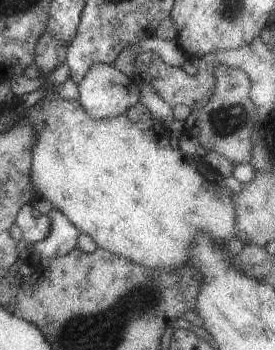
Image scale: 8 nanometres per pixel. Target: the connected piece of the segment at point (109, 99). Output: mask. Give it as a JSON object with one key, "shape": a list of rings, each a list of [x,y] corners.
{"shape":[[[93,64],[77,84],[78,102],[93,119],[124,115],[139,102],[139,85],[112,65]]]}

